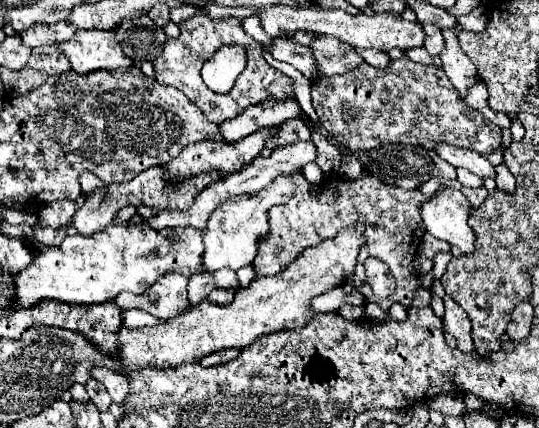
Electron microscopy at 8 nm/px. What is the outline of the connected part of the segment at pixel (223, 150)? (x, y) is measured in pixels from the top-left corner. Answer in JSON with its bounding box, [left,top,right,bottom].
[165,128,273,184]

